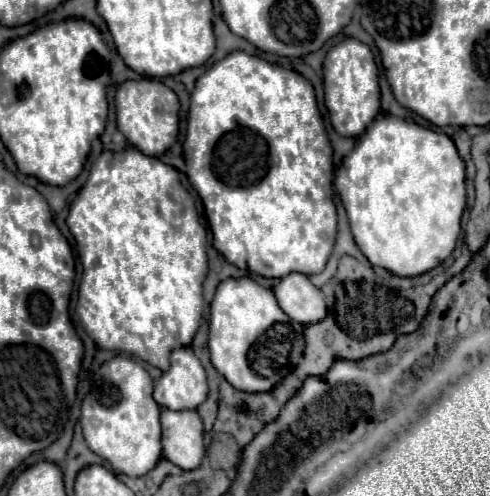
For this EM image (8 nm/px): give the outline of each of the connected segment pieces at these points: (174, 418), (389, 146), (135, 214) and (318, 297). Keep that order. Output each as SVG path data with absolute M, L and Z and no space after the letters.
M161 410L163 456L183 470L195 470L205 454L203 422L195 410Z
M381 114L343 158L335 174L335 188L347 210L355 242L373 266L381 266L397 276L419 276L433 270L455 250L467 204L465 162L447 134Z
M127 148L123 152L103 152L93 162L85 186L79 190L77 198L71 203L69 216L67 216L67 226L69 226L69 230L73 232L73 236L77 240L77 254L79 254L79 260L83 264L83 278L81 278L81 284L79 284L78 301L75 308L77 322L83 326L83 330L93 338L93 342L99 348L127 352L127 354L133 354L133 356L145 360L147 364L151 364L151 366L155 366L159 370L167 370L171 350L181 348L181 346L189 346L193 336L195 336L195 332L199 330L201 316L203 316L203 294L201 294L201 290L203 290L203 282L205 282L205 276L207 276L205 228L199 226L193 196L181 184L179 172L173 166L167 166L157 158L145 156L137 148Z
M289 274L273 288L281 310L295 322L315 324L327 316L323 292L305 274Z

